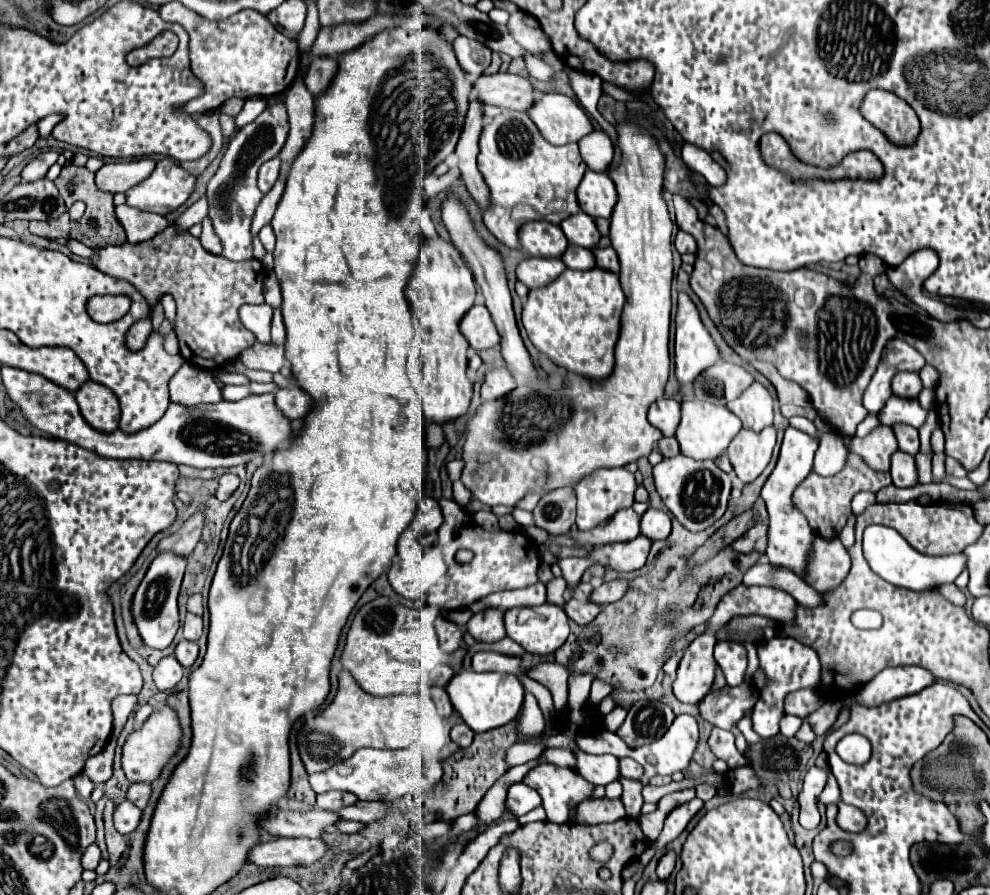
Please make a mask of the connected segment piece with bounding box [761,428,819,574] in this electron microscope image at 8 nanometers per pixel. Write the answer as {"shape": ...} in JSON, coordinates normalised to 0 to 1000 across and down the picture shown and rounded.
{"shape":[[[795,478],[785,521],[769,547],[769,556],[773,559],[775,572],[777,572],[777,610],[775,610],[773,621],[779,630],[799,635],[805,641],[809,641],[813,637],[817,608],[821,603],[821,592],[817,590],[813,577],[801,563],[799,552],[817,532],[817,527],[821,523],[821,507],[825,503],[825,496],[827,496],[825,489],[821,489],[809,480],[803,480],[803,478]]]}

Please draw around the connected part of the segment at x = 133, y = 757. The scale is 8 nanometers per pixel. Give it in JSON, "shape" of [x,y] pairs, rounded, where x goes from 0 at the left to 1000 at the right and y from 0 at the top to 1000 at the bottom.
{"shape":[[[165,789],[165,791],[157,793],[140,816],[134,816],[128,822],[128,827],[124,831],[122,851],[124,851],[126,867],[132,874],[155,874],[155,872],[159,872],[163,860],[169,856],[169,851],[183,836],[183,825],[185,825],[185,816],[183,816],[179,796],[173,789]]]}

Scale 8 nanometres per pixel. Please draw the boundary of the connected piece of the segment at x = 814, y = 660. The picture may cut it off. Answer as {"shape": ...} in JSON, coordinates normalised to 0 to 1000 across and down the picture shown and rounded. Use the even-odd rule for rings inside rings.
{"shape":[[[782,712],[779,715],[772,715],[766,718],[765,730],[767,744],[771,746],[777,764],[769,771],[769,780],[761,791],[761,816],[770,825],[780,825],[787,818],[787,804],[791,802],[791,782],[797,773],[809,771],[809,769],[825,769],[827,764],[827,735],[825,731],[813,722],[807,720],[802,713]]]}

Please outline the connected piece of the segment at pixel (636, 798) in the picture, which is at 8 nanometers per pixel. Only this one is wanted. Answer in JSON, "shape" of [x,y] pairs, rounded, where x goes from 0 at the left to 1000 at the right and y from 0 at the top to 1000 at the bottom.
{"shape":[[[625,867],[625,874],[629,876],[629,898],[631,898],[631,905],[633,905],[633,912],[635,914],[643,914],[647,909],[647,901],[649,901],[649,892],[647,892],[647,874],[645,872],[635,872],[635,869],[627,869]]]}

